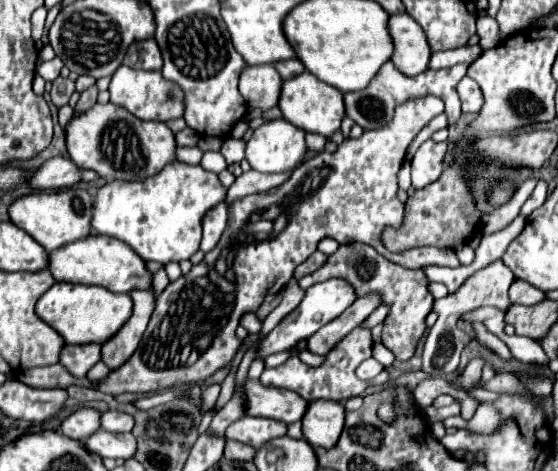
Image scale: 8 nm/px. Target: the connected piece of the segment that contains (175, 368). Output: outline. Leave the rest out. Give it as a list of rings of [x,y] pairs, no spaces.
[[[420,96],[410,98],[404,104],[396,106],[394,120],[378,130],[364,130],[364,134],[356,140],[344,140],[334,154],[322,152],[316,158],[308,160],[306,164],[298,166],[292,178],[264,194],[252,194],[244,196],[228,206],[228,226],[216,244],[214,250],[210,250],[204,260],[186,276],[180,276],[178,280],[170,282],[164,292],[156,300],[156,310],[150,318],[150,324],[136,348],[136,352],[116,370],[110,370],[110,374],[98,382],[92,382],[90,378],[76,378],[72,376],[62,364],[42,366],[42,368],[28,368],[18,374],[18,380],[22,380],[28,386],[36,388],[68,388],[68,386],[82,386],[92,388],[104,394],[122,394],[122,392],[160,392],[166,388],[186,388],[196,384],[202,378],[212,376],[216,370],[228,366],[238,348],[242,346],[242,340],[236,336],[236,328],[240,324],[240,318],[248,312],[256,312],[264,298],[268,294],[280,292],[286,282],[292,278],[294,268],[302,264],[316,248],[322,238],[334,238],[338,244],[350,244],[350,242],[364,242],[376,248],[378,254],[382,254],[386,260],[404,266],[404,268],[426,268],[426,266],[448,266],[456,268],[460,266],[456,254],[450,248],[436,248],[436,246],[422,246],[412,248],[402,254],[388,252],[382,242],[382,230],[386,226],[398,228],[404,216],[404,204],[398,200],[398,170],[402,168],[406,148],[416,138],[416,134],[440,112],[444,112],[444,102],[438,96]]]

